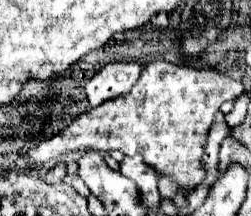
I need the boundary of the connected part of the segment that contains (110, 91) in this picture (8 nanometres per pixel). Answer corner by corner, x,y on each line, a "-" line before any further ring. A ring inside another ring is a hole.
114,62
104,66
88,84
86,84
86,96
90,106
100,106
102,102
122,96
132,90
132,86
138,82
140,74
144,70
144,64
122,64

